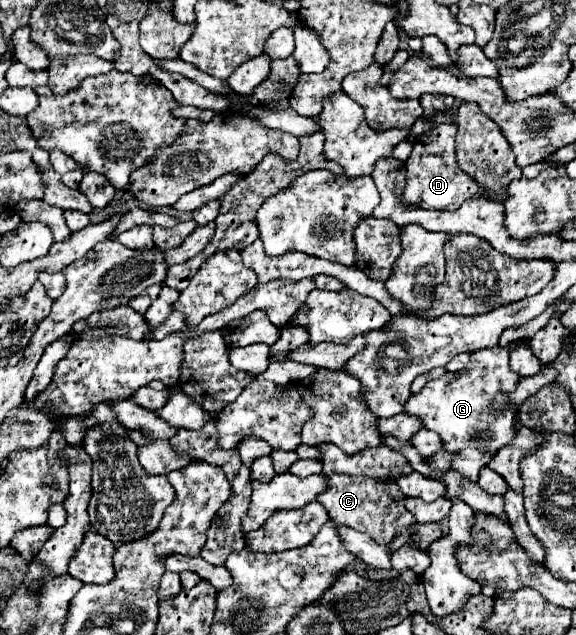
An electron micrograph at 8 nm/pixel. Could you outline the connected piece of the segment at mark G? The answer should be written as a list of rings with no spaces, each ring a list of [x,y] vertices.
[[[501,346],[487,348],[473,352],[461,372],[447,372],[443,378],[427,382],[419,394],[413,394],[405,402],[405,412],[417,416],[427,430],[437,432],[445,450],[459,452],[453,460],[453,470],[477,482],[479,470],[489,462],[489,456],[515,436],[515,410],[491,412],[489,404],[497,392],[513,390],[517,380],[519,376],[509,368],[509,350]]]

